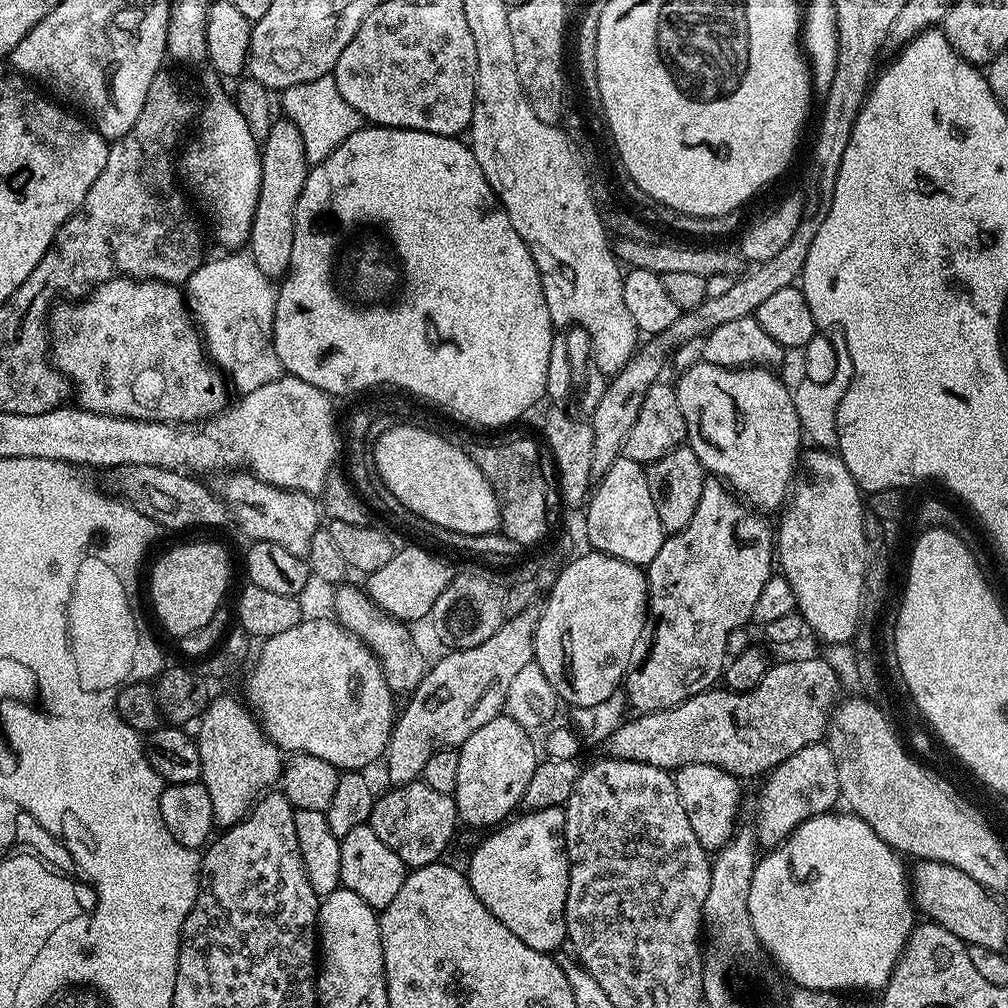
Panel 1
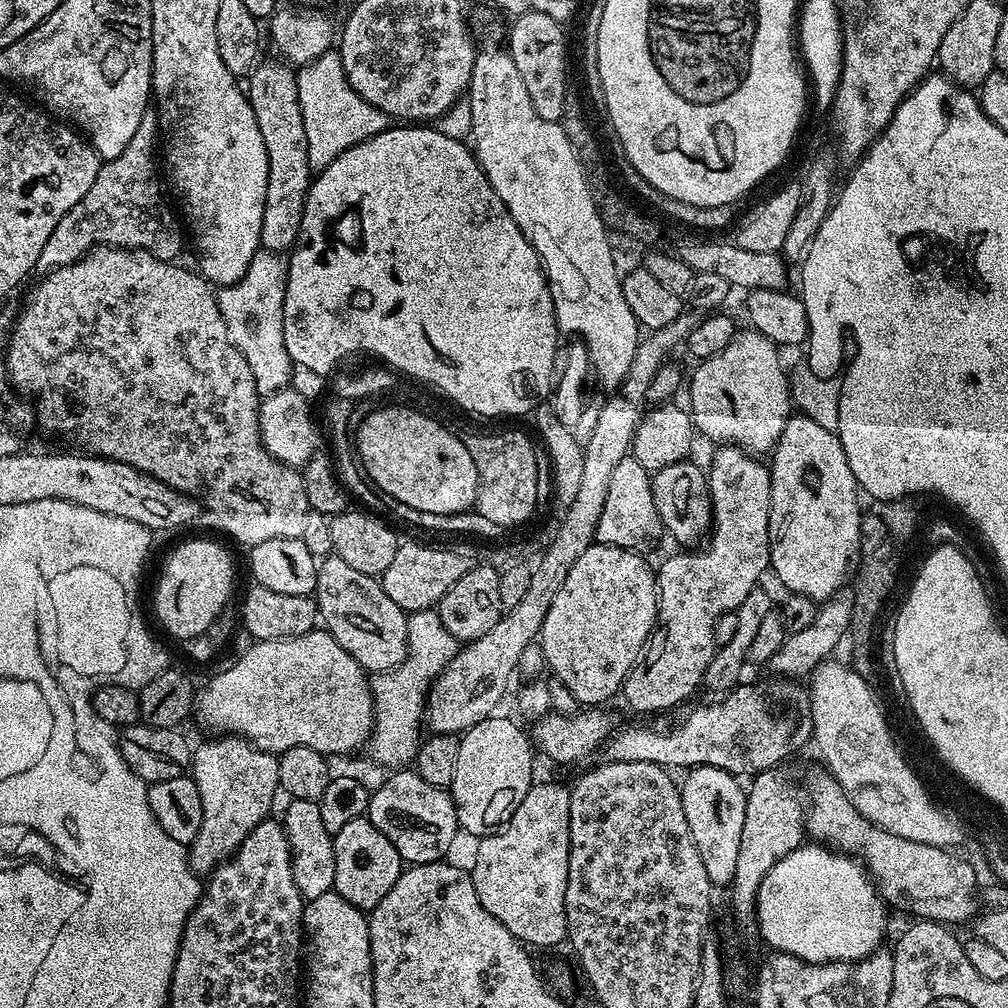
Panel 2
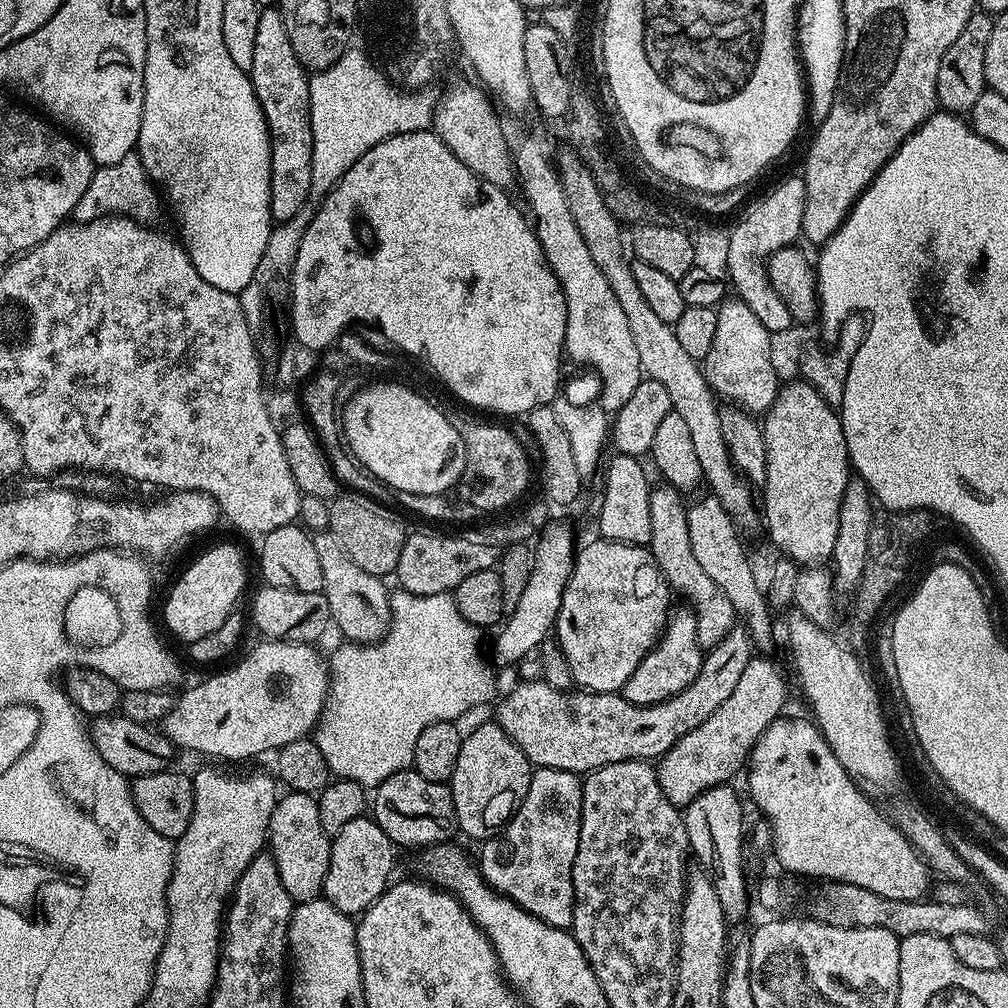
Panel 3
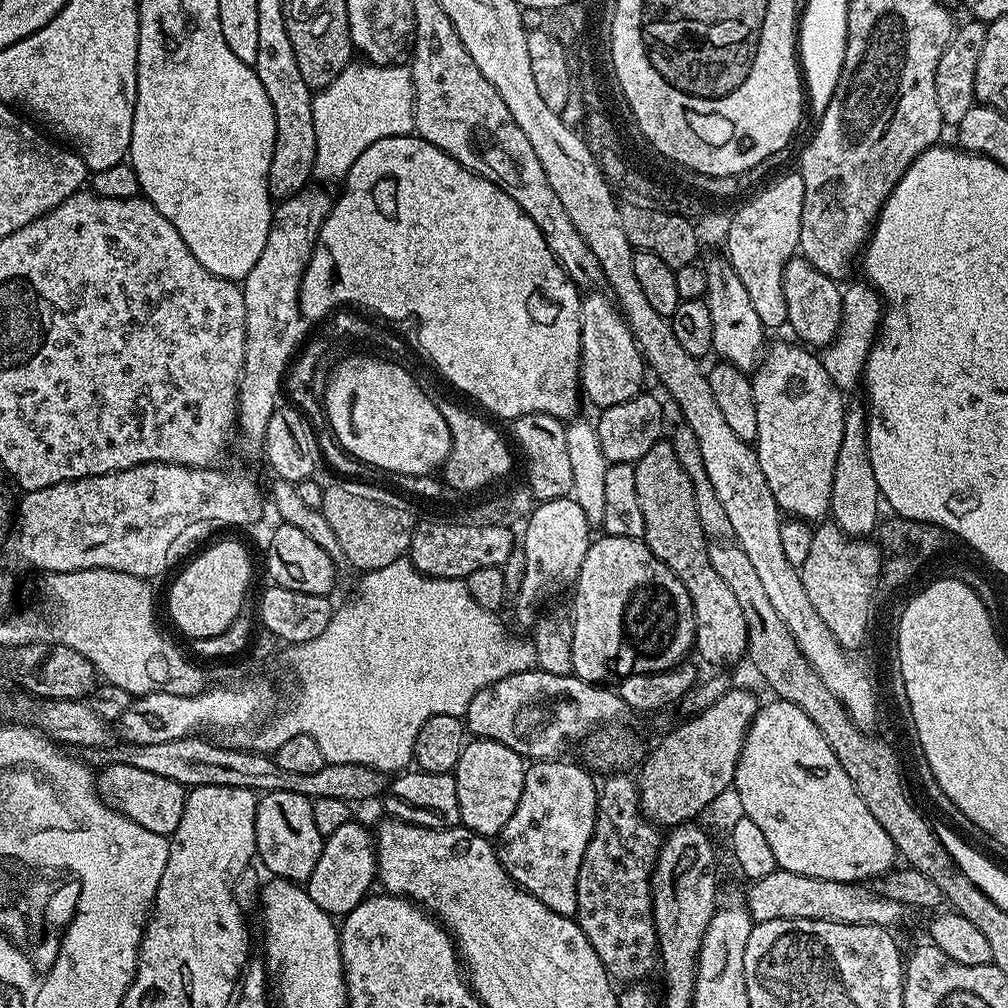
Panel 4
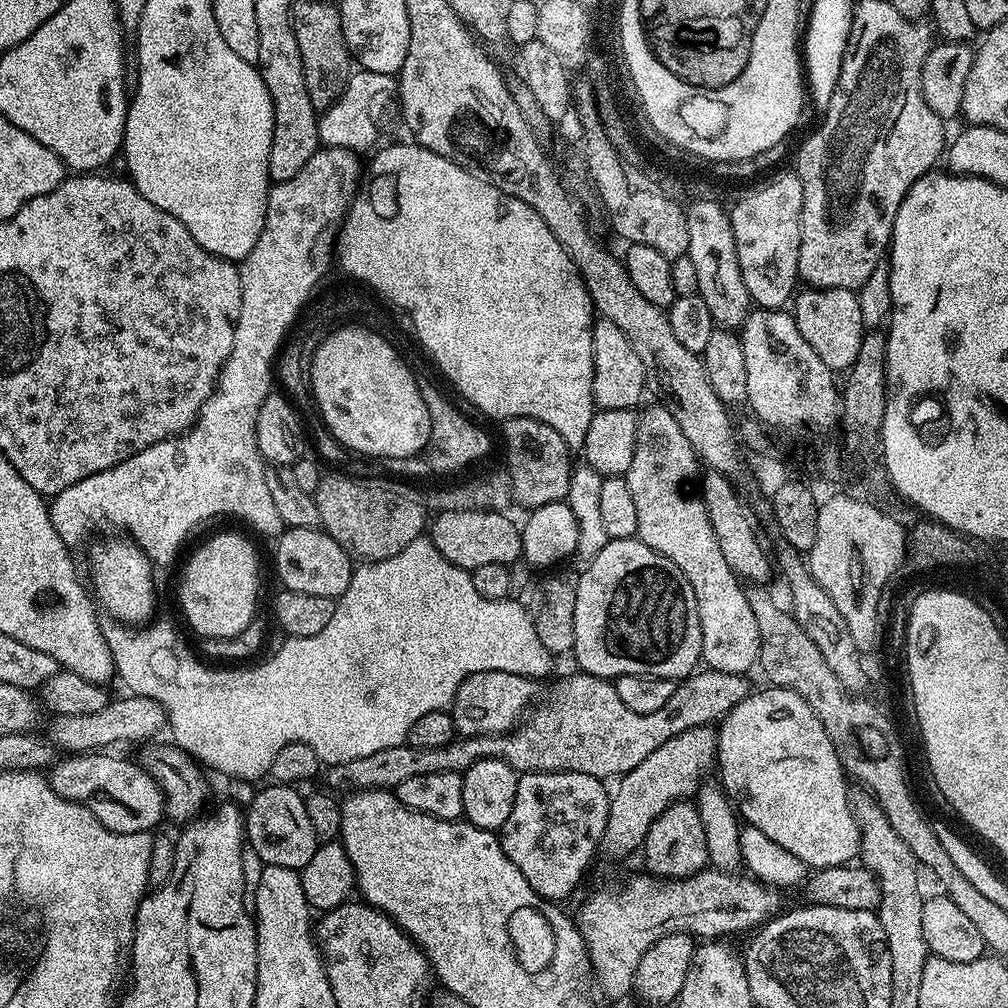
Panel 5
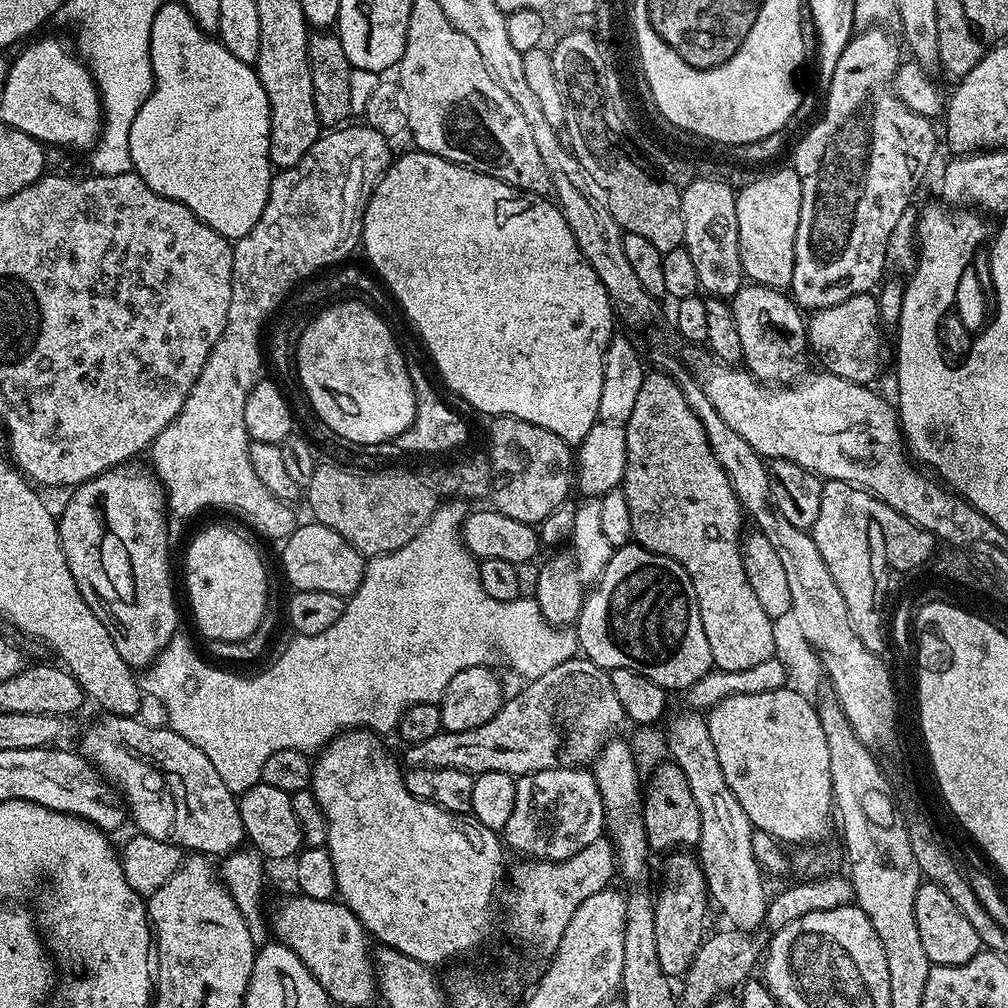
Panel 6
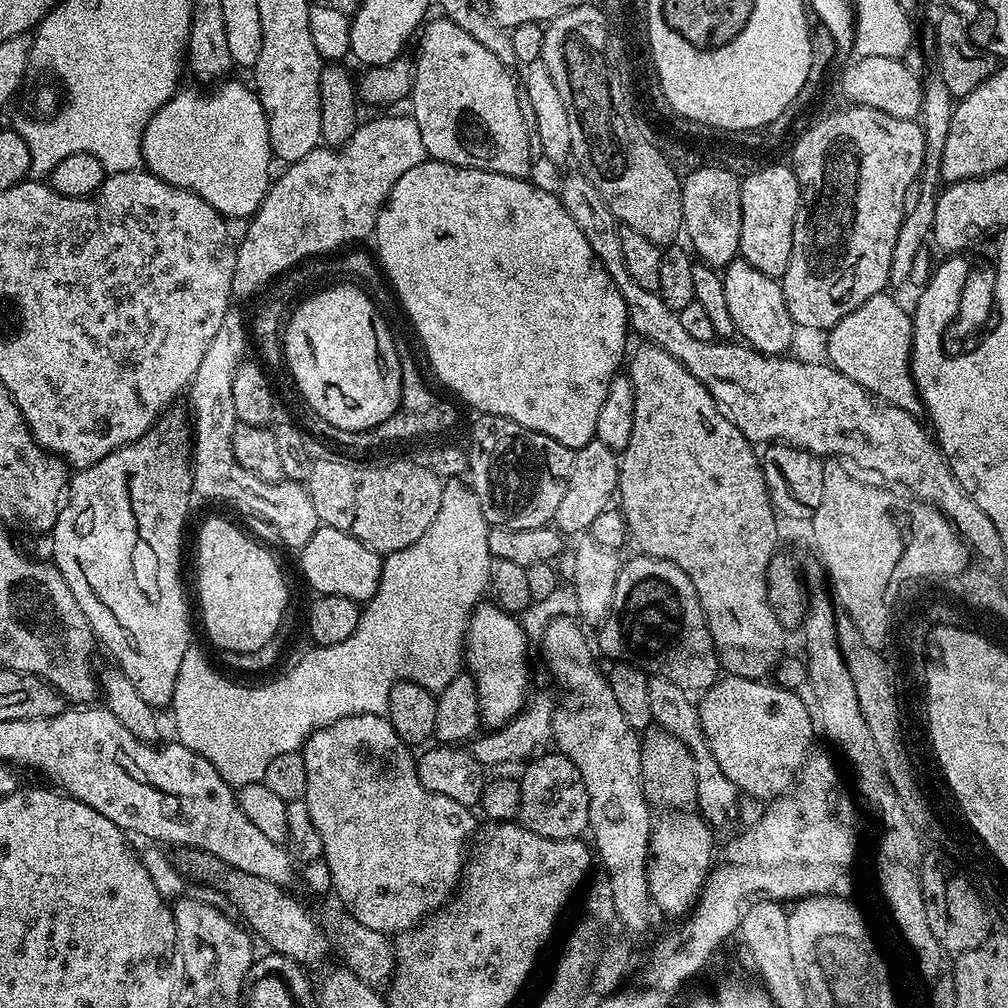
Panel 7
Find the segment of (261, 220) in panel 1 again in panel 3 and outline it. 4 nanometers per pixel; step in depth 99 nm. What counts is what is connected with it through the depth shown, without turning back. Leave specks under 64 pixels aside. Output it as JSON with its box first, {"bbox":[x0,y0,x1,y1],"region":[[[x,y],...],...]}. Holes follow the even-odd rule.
{"bbox":[251,7,314,222],"region":[[[265,7],[258,18],[258,31],[254,38],[254,66],[251,70],[252,85],[258,102],[264,111],[268,123],[268,136],[272,139],[270,154],[270,210],[276,222],[294,218],[310,194],[311,154],[314,150],[314,138],[310,130],[310,86],[309,73],[298,62],[294,46],[290,46],[290,34],[286,34],[286,22],[279,7]]]}

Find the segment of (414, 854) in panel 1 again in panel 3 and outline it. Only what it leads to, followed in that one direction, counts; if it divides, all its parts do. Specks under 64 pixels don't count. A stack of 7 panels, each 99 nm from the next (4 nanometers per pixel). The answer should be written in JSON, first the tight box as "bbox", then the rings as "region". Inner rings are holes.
{"bbox":[370,770,458,850],"region":[[[405,770],[398,774],[390,774],[386,782],[377,784],[374,789],[374,795],[370,800],[370,816],[376,821],[378,826],[387,834],[393,842],[393,845],[404,848],[417,848],[423,850],[430,848],[434,844],[446,844],[453,839],[452,835],[457,835],[458,825],[456,822],[456,811],[454,810],[454,798],[452,790],[448,784],[439,784],[430,782],[430,778],[422,778],[414,770]]]}

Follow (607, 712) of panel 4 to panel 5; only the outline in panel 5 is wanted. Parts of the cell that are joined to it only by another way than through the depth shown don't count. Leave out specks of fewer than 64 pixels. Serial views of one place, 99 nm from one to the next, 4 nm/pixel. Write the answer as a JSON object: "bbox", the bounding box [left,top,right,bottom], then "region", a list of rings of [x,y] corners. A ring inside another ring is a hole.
{"bbox":[450,670,537,736],"region":[[[502,670],[467,676],[462,686],[458,686],[458,694],[454,694],[450,709],[457,733],[460,736],[497,736],[512,731],[533,707],[537,699],[536,684],[537,681],[531,676],[510,674]]]}

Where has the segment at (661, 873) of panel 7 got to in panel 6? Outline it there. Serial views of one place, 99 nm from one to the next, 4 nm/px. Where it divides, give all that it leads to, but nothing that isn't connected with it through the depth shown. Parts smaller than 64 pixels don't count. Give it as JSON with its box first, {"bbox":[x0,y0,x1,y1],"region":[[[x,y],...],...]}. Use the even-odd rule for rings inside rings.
{"bbox":[654,850,710,978],"region":[[[676,850],[663,857],[664,885],[654,896],[654,943],[658,949],[658,966],[662,966],[670,978],[683,977],[706,937],[704,915],[708,912],[708,904],[710,908],[708,887],[699,859],[688,855],[692,854]]]}

